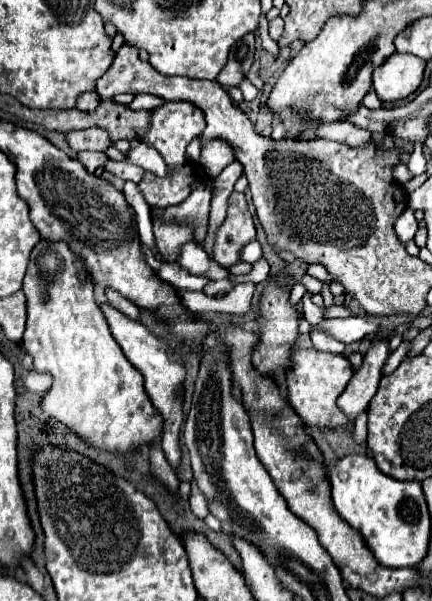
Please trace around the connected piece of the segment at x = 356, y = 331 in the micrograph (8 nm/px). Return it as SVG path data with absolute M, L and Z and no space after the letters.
M350 316L350 318L324 318L320 324L312 326L312 330L320 330L324 334L334 336L336 340L340 340L344 344L350 344L350 342L362 340L366 334L375 336L379 327L368 322L366 318Z

